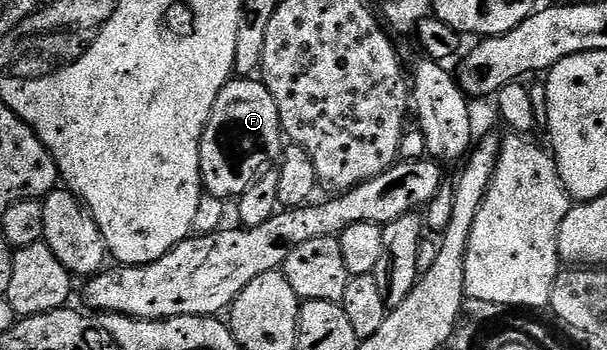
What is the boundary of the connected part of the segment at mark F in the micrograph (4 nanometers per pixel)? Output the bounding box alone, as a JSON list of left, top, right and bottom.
[200,78,284,202]

